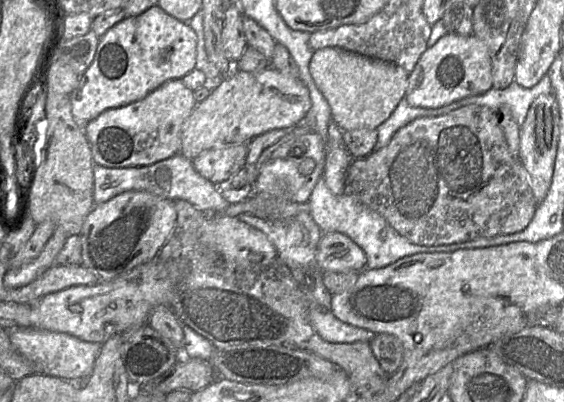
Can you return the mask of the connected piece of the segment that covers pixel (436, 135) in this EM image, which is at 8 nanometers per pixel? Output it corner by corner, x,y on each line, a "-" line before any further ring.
476,104
440,116
419,117
400,128
383,148
353,159
344,194
379,213
411,243
426,247
521,232
532,221
538,205
528,172
509,150
498,113

